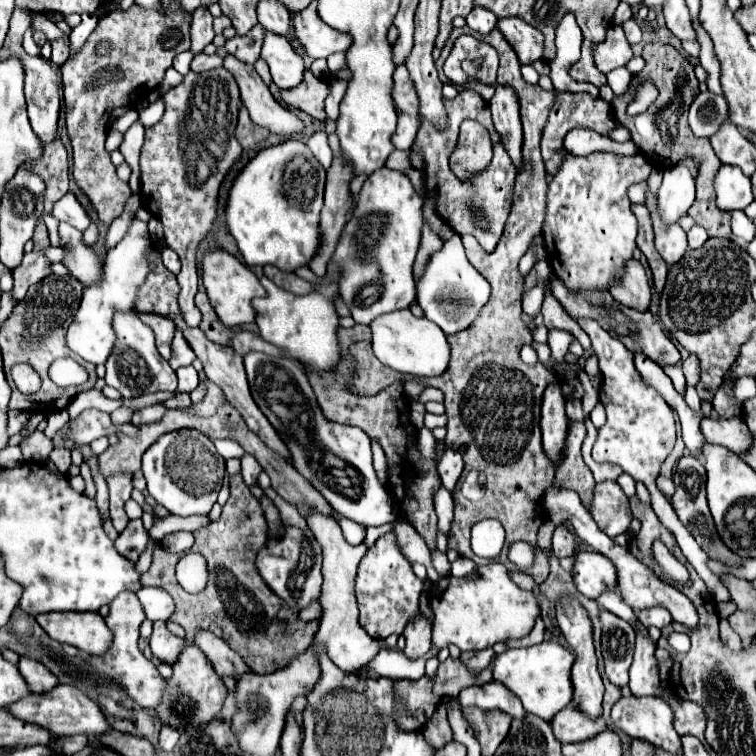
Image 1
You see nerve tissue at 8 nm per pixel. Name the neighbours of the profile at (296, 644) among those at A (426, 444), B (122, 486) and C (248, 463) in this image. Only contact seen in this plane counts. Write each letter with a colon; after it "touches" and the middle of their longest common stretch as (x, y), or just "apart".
A: apart
B: apart
C: touches (243, 481)

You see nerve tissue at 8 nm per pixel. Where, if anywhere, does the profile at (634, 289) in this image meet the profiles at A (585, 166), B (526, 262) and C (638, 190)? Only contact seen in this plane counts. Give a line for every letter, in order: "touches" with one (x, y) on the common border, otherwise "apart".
A: touches (621, 273)
B: apart
C: apart

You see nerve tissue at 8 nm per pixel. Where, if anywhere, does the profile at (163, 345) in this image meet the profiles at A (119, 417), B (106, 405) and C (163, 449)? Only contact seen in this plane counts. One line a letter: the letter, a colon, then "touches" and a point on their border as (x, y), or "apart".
A: apart
B: apart
C: apart

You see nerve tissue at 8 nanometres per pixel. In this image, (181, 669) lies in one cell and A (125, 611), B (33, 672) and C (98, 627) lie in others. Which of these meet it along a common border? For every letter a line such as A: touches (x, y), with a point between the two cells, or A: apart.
A: touches (162, 695)
B: apart
C: apart

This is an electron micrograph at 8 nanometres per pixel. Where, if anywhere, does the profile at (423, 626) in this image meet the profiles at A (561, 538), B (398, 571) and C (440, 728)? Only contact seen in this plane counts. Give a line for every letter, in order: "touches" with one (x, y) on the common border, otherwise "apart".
A: apart
B: touches (408, 621)
C: apart

